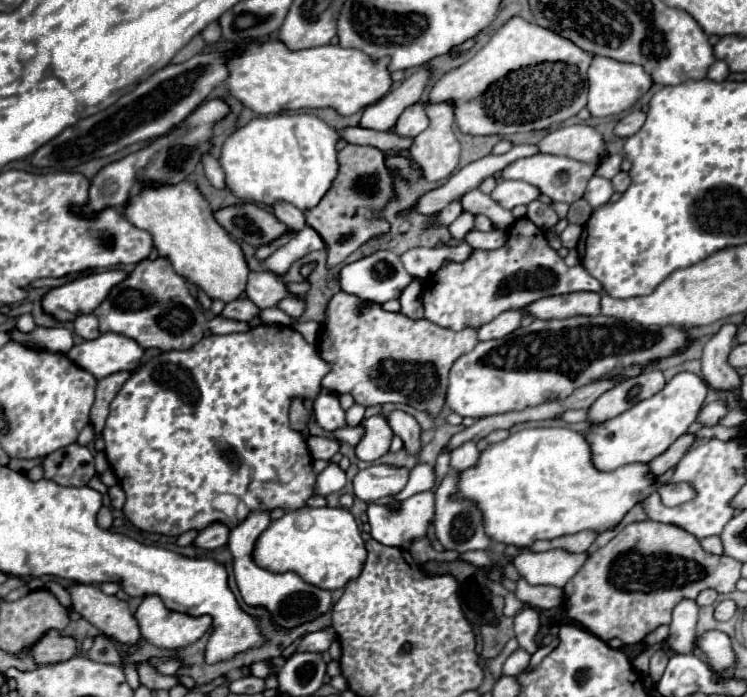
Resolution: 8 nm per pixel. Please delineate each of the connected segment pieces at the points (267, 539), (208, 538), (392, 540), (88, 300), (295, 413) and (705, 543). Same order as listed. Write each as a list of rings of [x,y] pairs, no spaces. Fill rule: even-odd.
[[[301,507],[297,511],[287,511],[261,533],[253,559],[273,573],[295,571],[303,581],[333,591],[361,575],[361,565],[365,565],[365,541],[349,509]]]
[[[213,523],[195,537],[193,545],[199,549],[205,549],[205,551],[213,551],[213,549],[227,545],[227,539],[229,539],[229,529],[221,523]]]
[[[423,491],[401,501],[395,507],[387,503],[371,503],[367,509],[367,515],[369,515],[373,539],[377,539],[383,545],[401,547],[403,543],[415,543],[427,537],[427,529],[435,519],[435,497],[433,497],[433,491]]]
[[[121,269],[99,271],[87,277],[79,277],[61,287],[49,289],[41,299],[41,307],[59,323],[73,321],[73,315],[91,313],[107,297],[111,287],[125,277],[127,273]]]
[[[293,397],[291,407],[289,407],[289,419],[291,419],[293,429],[303,431],[303,429],[307,427],[309,417],[311,417],[311,413],[309,413],[309,411],[303,407],[303,401],[301,401],[301,399],[297,399],[297,397]],[[303,417],[305,417],[305,419],[303,419]]]
[[[705,537],[701,541],[701,547],[713,555],[723,555],[723,549],[721,549],[721,539],[719,537]]]

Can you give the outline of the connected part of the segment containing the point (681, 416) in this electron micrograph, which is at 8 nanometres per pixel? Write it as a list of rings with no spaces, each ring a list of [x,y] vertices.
[[[677,373],[667,385],[655,393],[653,397],[639,401],[629,411],[621,413],[619,417],[605,421],[597,427],[593,427],[589,433],[585,433],[593,463],[599,471],[615,471],[629,463],[649,463],[657,455],[665,453],[675,439],[679,439],[691,423],[697,419],[699,411],[703,409],[707,397],[707,383],[695,375],[695,373]]]

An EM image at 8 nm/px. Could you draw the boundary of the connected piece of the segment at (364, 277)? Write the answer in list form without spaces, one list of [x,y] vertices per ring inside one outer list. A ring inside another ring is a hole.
[[[377,251],[369,257],[363,257],[355,263],[349,263],[349,265],[343,265],[341,271],[339,271],[339,285],[345,293],[351,293],[351,295],[357,295],[361,299],[367,299],[367,301],[377,301],[377,303],[385,303],[389,299],[397,299],[401,295],[401,291],[409,285],[413,277],[405,271],[399,255],[395,255],[393,251]]]

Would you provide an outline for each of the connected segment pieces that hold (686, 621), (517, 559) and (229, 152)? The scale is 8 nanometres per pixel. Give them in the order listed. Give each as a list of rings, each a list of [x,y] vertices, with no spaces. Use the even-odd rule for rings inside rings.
[[[681,601],[675,609],[673,609],[673,621],[669,625],[669,637],[665,641],[665,645],[679,655],[687,655],[693,651],[695,647],[695,639],[697,639],[697,613],[699,607],[695,601]]]
[[[521,549],[513,557],[513,565],[519,575],[531,585],[553,585],[565,587],[565,583],[583,567],[587,553],[567,553],[563,549],[553,549],[545,553],[533,553],[531,549]]]
[[[309,113],[255,117],[223,143],[219,163],[227,177],[227,189],[263,205],[289,201],[301,211],[313,209],[337,177],[335,145],[339,139],[341,135],[333,127]]]

